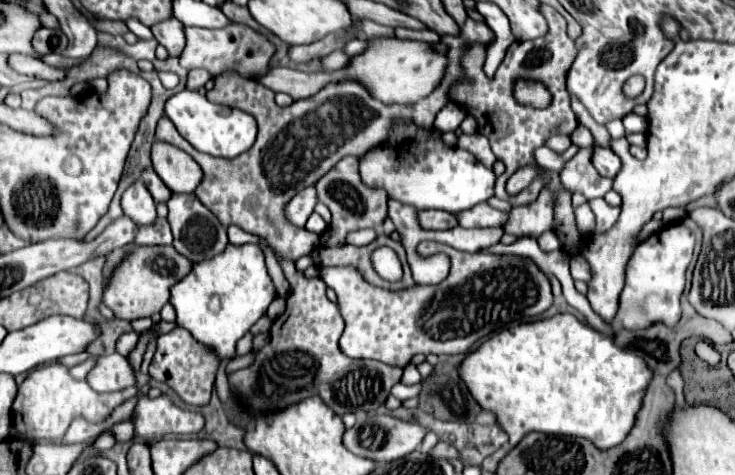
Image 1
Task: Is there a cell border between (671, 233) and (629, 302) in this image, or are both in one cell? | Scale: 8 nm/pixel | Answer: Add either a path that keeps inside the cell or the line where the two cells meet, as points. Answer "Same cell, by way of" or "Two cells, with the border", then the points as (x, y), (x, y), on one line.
Same cell, by way of (660, 266), (645, 278)

